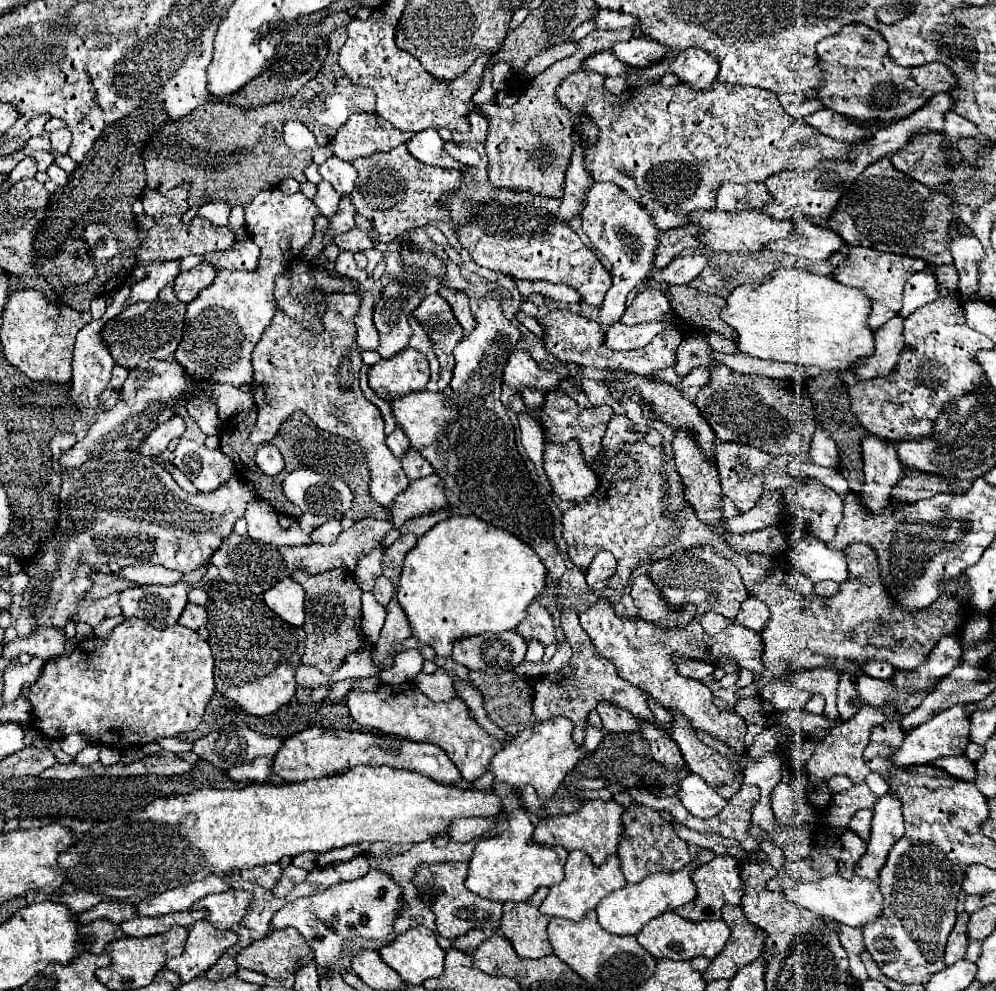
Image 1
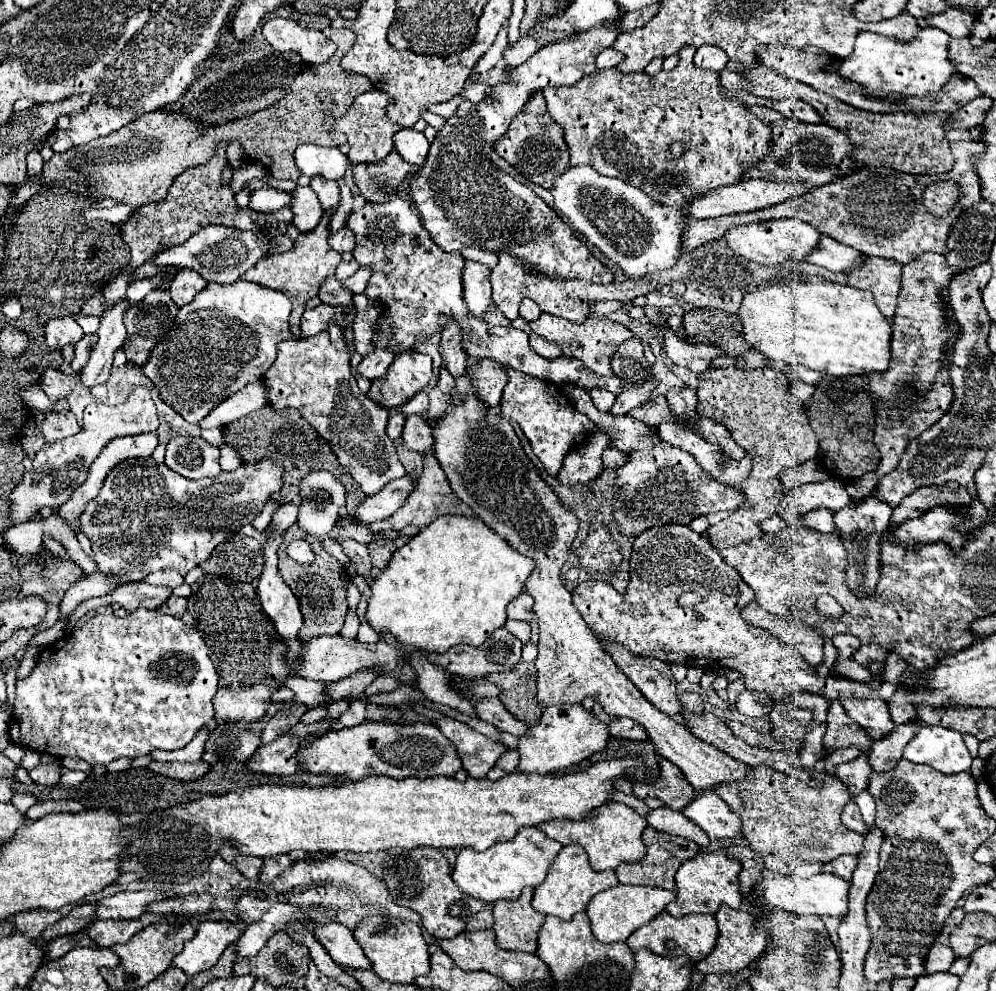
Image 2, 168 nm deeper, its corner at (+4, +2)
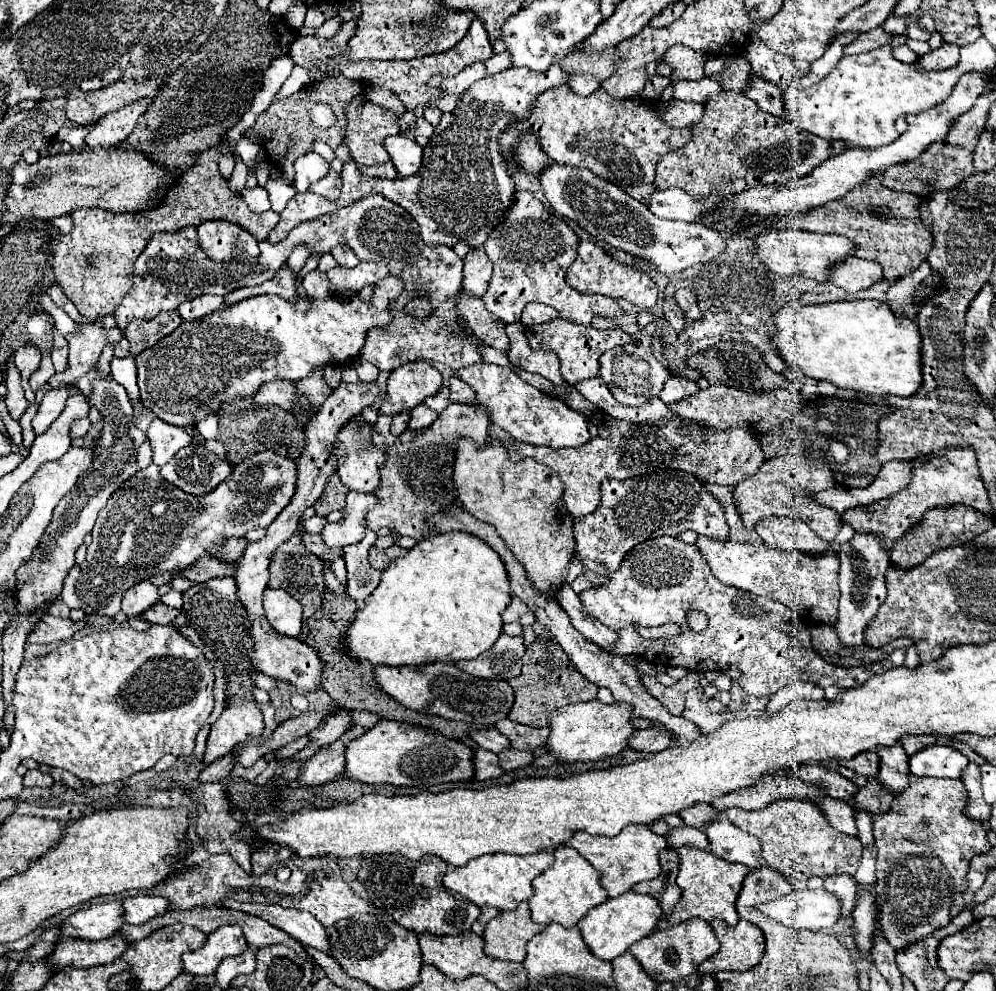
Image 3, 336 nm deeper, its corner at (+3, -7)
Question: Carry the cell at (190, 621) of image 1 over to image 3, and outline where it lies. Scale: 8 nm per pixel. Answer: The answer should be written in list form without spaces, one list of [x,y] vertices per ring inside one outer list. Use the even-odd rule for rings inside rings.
[[[157,603],[155,607],[149,607],[141,619],[149,623],[157,623],[157,625],[171,625],[177,615],[179,615],[177,609],[167,607],[165,603]]]

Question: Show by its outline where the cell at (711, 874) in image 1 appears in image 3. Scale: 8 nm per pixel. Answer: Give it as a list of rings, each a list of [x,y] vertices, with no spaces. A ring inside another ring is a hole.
[[[679,847],[677,851],[681,857],[681,869],[677,875],[677,885],[681,887],[681,901],[675,905],[673,913],[667,917],[669,925],[677,925],[677,923],[683,923],[693,917],[699,917],[705,921],[723,919],[729,925],[735,925],[739,921],[735,901],[737,901],[741,883],[743,883],[745,875],[749,873],[749,869],[739,863],[723,861],[723,859],[711,855],[709,851],[691,849],[691,847]]]

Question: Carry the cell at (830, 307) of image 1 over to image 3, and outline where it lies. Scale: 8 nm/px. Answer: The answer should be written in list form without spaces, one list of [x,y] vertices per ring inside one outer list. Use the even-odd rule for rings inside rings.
[[[835,301],[835,303],[819,303],[819,305],[783,305],[775,315],[775,333],[771,335],[771,347],[779,351],[779,357],[787,361],[789,367],[797,367],[803,371],[807,377],[829,381],[835,387],[841,389],[851,389],[851,391],[861,391],[867,395],[899,395],[899,397],[909,397],[919,389],[921,385],[921,353],[919,353],[919,329],[915,321],[897,321],[897,317],[891,313],[889,305],[883,301]]]

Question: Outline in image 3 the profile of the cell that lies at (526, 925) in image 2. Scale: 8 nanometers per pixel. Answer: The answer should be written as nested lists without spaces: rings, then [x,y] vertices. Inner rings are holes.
[[[519,903],[513,911],[501,911],[495,919],[491,919],[485,927],[485,953],[495,959],[505,961],[523,961],[527,951],[527,941],[543,931],[545,925],[531,921],[529,903]]]

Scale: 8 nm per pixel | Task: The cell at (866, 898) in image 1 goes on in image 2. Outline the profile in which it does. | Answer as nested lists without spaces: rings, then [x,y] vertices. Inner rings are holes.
[[[816,874],[812,878],[798,878],[798,876],[776,876],[772,878],[774,884],[762,886],[762,898],[768,906],[782,908],[790,914],[814,914],[814,916],[844,916],[848,908],[848,888],[850,882],[834,876],[834,874]]]

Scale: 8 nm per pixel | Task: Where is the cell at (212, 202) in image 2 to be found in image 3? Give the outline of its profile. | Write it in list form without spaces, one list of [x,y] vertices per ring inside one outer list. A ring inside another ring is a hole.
[[[224,142],[201,151],[197,163],[189,171],[185,171],[185,175],[181,175],[175,185],[169,187],[163,203],[151,211],[113,215],[103,209],[81,209],[71,213],[75,223],[73,233],[61,235],[59,231],[51,241],[53,275],[57,279],[57,285],[61,285],[63,293],[75,303],[81,315],[85,315],[87,319],[97,319],[115,311],[123,295],[131,289],[137,257],[155,233],[199,227],[205,221],[229,221],[249,231],[257,241],[267,239],[271,229],[279,223],[279,213],[269,211],[257,215],[249,211],[241,195],[233,193],[227,187],[227,181],[219,175],[218,150],[232,154]]]

